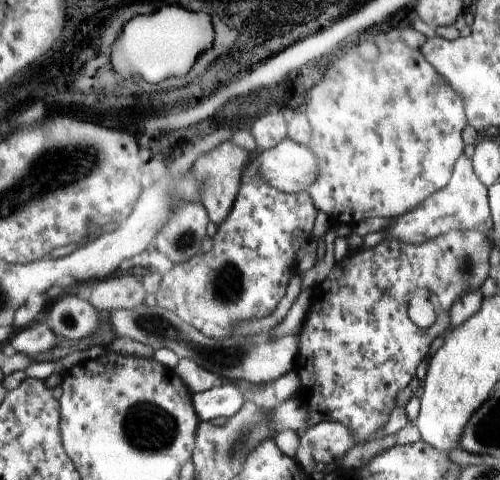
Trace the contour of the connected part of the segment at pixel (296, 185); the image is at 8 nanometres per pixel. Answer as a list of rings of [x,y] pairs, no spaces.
[[[285,138],[258,157],[267,184],[285,193],[306,191],[318,177],[318,160],[309,148]]]

